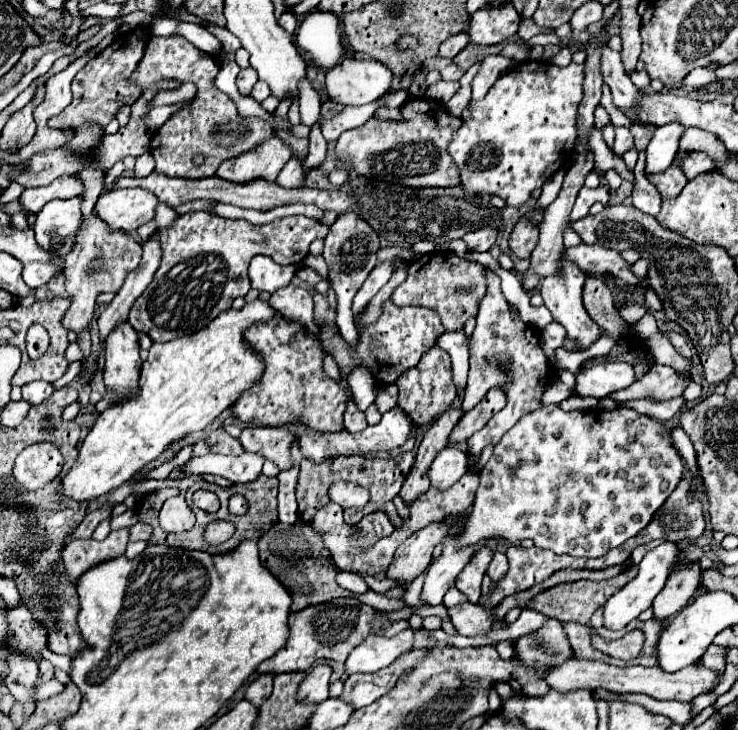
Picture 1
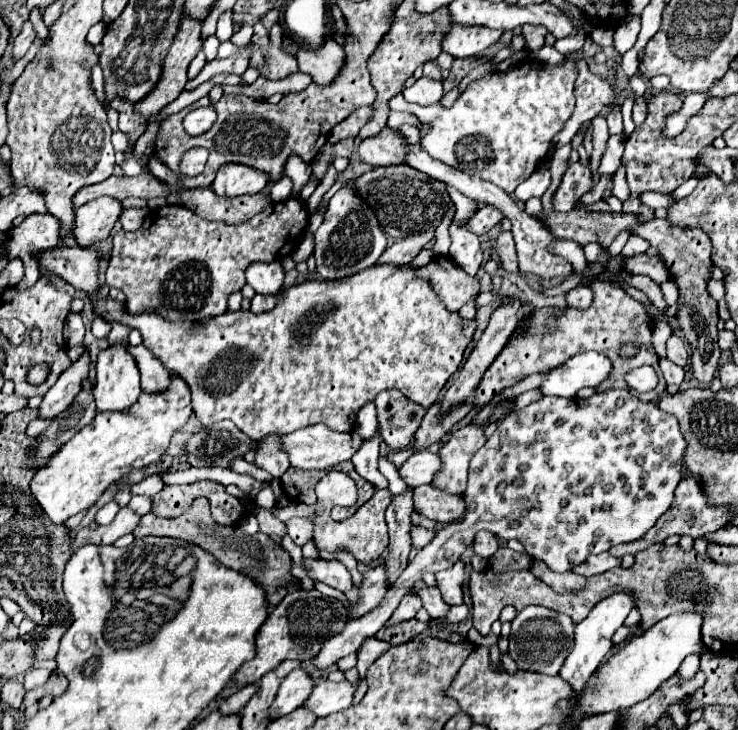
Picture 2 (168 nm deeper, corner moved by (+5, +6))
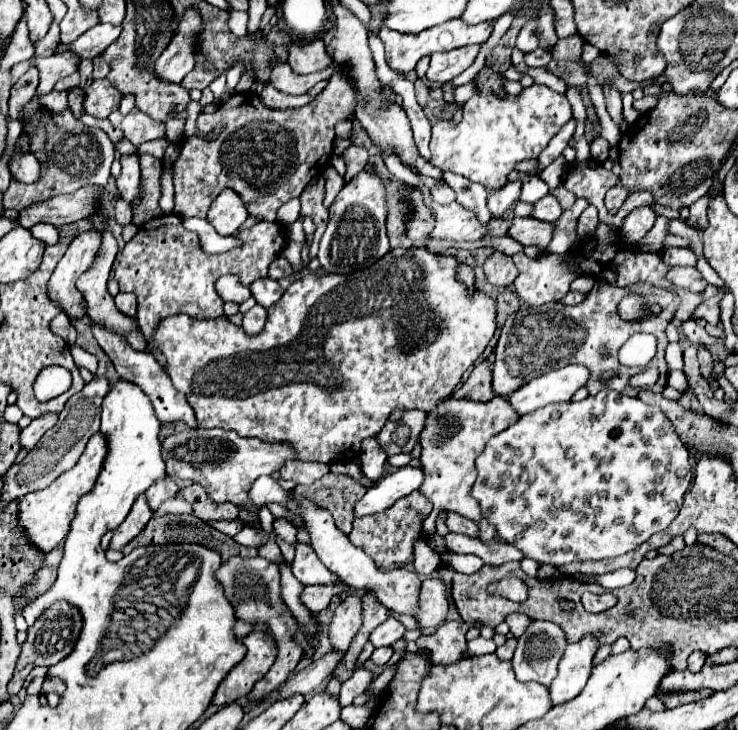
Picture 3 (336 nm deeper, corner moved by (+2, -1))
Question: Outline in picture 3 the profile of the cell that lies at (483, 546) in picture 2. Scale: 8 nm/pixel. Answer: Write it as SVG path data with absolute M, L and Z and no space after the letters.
M452 396L444 398L442 404L438 404L434 410L426 412L426 428L422 430L418 442L422 446L422 454L420 454L420 468L424 472L424 480L422 480L422 486L418 488L430 502L434 509L428 515L426 520L423 522L423 530L426 536L431 536L436 532L436 524L434 521L437 519L439 511L452 510L460 516L466 516L474 522L478 522L480 526L480 540L482 542L488 542L496 536L496 530L494 526L490 526L490 522L486 522L486 518L482 518L482 510L478 506L478 502L470 496L472 492L472 486L476 482L476 458L482 454L486 442L494 436L494 434L500 434L502 430L506 430L508 426L512 426L514 422L518 420L518 414L512 410L510 402L502 396L496 396L492 398L492 402L474 402L474 400L456 400Z

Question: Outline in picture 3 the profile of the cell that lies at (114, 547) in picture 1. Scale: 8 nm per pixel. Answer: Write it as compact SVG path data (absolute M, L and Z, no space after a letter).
M142 494L142 496L136 498L136 502L134 502L130 514L126 516L126 520L114 530L114 538L110 542L110 548L112 550L122 550L136 534L140 534L140 530L148 524L150 518L152 518L152 510L150 510L144 494Z

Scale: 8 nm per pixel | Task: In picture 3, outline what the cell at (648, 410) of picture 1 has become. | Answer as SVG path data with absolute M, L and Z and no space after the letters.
M672 370L668 372L668 386L676 388L676 390L686 390L688 388L688 380L684 376L682 370Z

